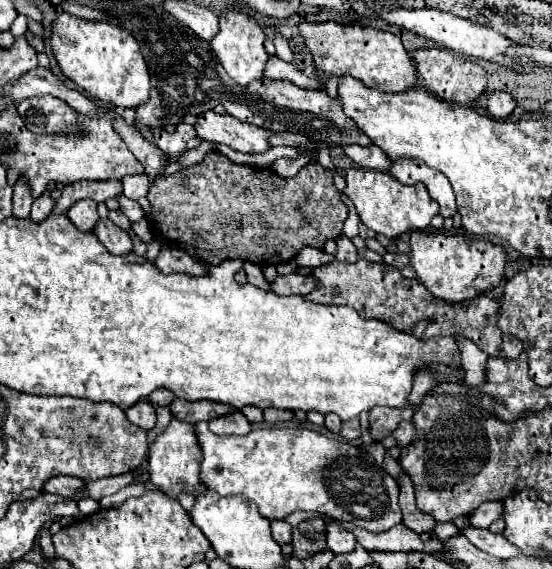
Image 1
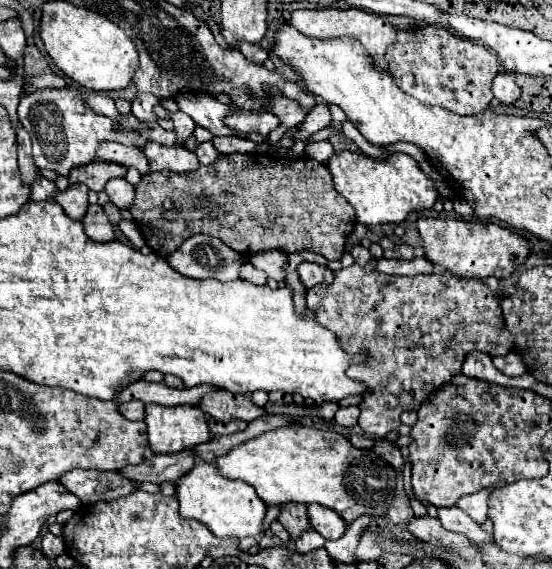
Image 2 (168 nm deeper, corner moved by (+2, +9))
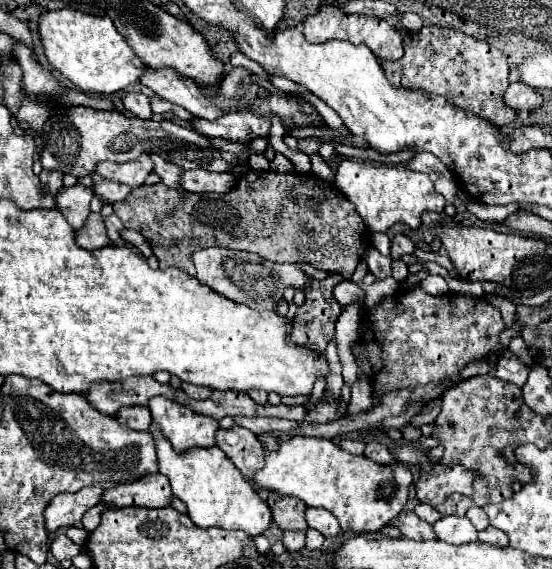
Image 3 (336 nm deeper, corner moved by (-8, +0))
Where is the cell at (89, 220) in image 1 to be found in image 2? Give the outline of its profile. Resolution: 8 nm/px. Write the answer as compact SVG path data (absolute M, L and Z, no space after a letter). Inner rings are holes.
M77 183L77 185L69 185L65 191L59 191L57 195L53 195L53 199L65 209L65 213L71 219L83 219L85 211L87 211L87 187L85 183Z

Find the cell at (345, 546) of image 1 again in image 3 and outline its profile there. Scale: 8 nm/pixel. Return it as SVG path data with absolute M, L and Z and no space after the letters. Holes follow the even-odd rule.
M307 508L305 518L307 518L309 528L321 532L325 538L335 538L335 536L339 536L339 532L341 532L339 522L337 522L335 516L331 516L331 512L327 512L325 508Z

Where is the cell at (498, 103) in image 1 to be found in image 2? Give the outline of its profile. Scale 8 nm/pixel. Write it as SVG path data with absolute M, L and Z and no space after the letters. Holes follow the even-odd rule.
M499 73L493 79L491 91L493 91L495 99L499 99L505 105L511 105L521 97L521 87L515 83L515 75L513 73Z

